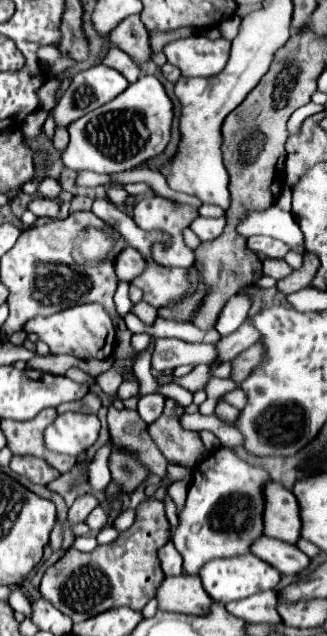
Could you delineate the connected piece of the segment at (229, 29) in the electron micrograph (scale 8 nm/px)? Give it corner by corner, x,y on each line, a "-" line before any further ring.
233,16
231,20
225,20
225,22
219,26
219,32
221,32
223,38
233,40
233,38
239,34
239,26
241,26
241,18
239,18
239,16

